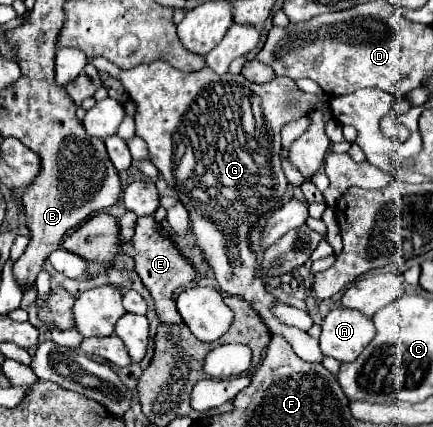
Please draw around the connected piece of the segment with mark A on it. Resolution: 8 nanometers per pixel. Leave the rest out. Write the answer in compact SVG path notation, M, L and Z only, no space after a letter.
M335 308L321 322L319 344L325 356L339 362L353 362L373 336L375 326L367 316L349 308Z

